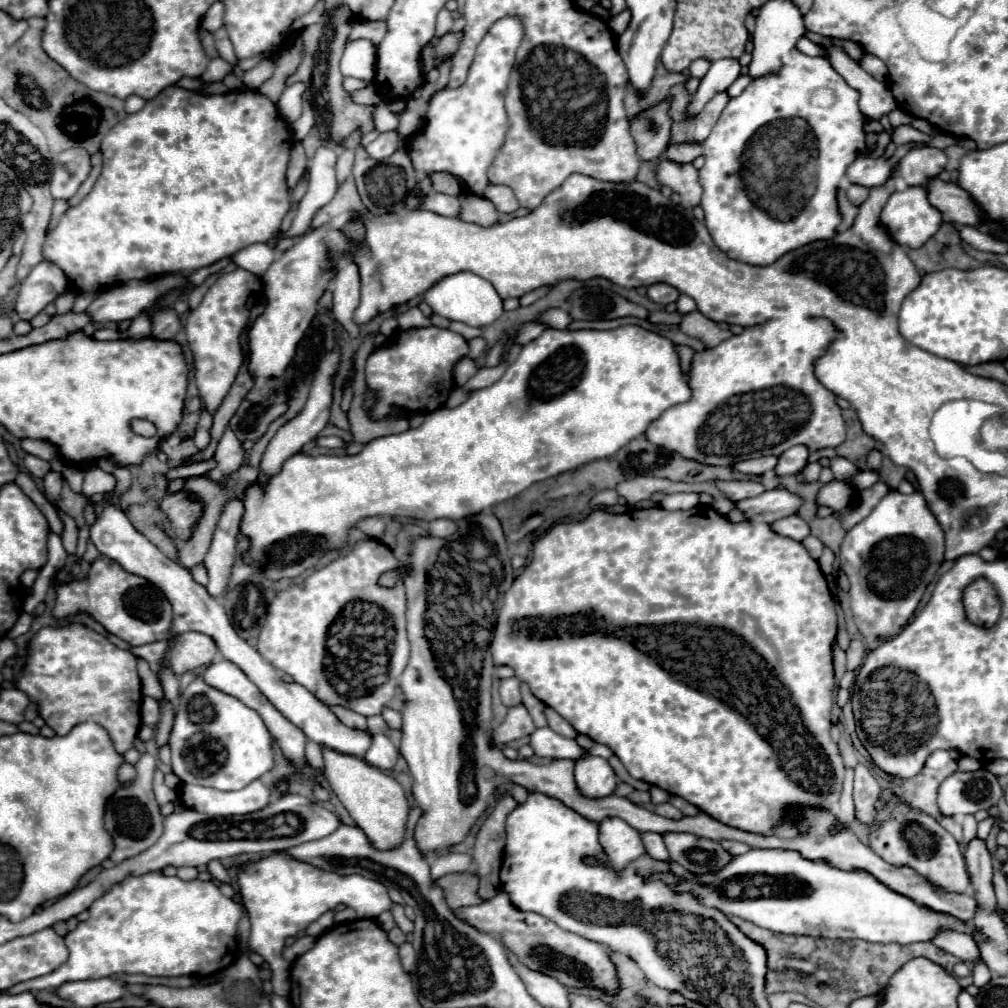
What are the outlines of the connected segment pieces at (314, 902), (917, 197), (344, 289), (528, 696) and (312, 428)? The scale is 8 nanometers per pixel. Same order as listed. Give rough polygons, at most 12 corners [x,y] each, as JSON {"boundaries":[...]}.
{"boundaries":[[[270,854],[240,870],[248,950],[290,994],[284,940],[338,904],[360,918],[390,910],[382,882]],[[926,186],[894,192],[882,224],[906,248],[942,226]],[[344,262],[334,278],[334,316],[356,338],[360,274]],[[522,684],[522,704],[538,728],[546,726],[546,704]],[[336,340],[324,352],[304,410],[280,426],[260,462],[260,486],[328,424]]]}

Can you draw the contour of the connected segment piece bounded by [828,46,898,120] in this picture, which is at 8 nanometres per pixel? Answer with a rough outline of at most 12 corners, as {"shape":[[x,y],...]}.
{"shape":[[832,46],[834,70],[860,92],[864,116],[880,120],[898,106],[888,86]]}

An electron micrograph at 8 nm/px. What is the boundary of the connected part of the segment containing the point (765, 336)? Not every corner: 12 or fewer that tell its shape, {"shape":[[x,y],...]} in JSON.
{"shape":[[780,312],[696,352],[646,430],[732,466],[846,426],[814,374],[840,336]]}

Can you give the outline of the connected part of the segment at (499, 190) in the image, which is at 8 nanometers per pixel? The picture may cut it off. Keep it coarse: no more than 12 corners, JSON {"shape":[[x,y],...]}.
{"shape":[[488,184],[484,198],[510,214],[520,208],[512,188]]}

